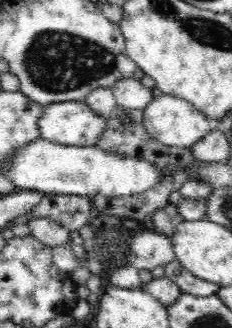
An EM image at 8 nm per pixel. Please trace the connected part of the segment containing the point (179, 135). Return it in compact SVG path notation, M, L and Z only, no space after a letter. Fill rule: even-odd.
M159 95L151 99L149 105L143 109L143 125L155 141L169 147L191 147L215 127L199 109L195 109L195 105L175 95Z

